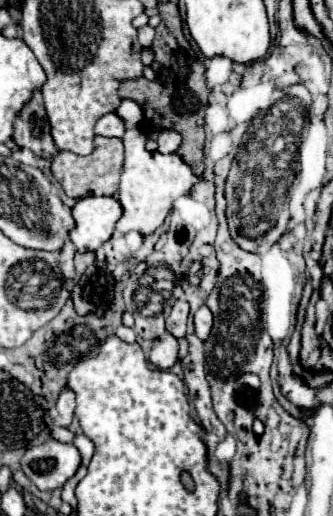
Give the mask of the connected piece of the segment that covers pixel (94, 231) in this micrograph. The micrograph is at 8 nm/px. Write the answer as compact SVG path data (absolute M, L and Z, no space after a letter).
M88 195L76 201L72 217L76 225L70 233L70 241L80 253L86 253L96 251L112 237L114 225L122 217L122 207L114 197Z

